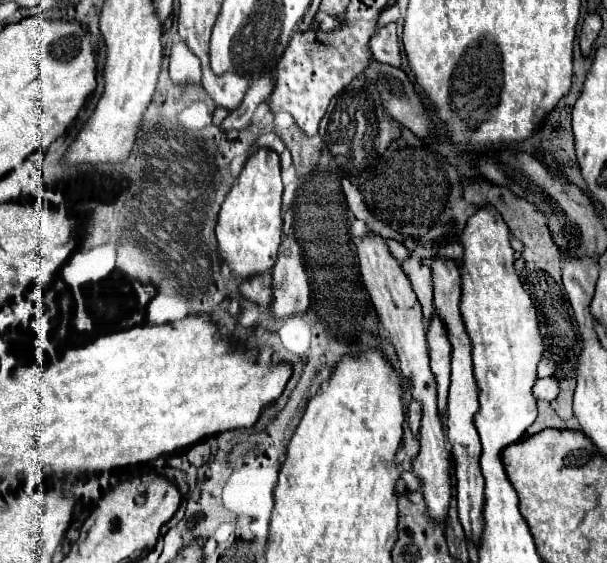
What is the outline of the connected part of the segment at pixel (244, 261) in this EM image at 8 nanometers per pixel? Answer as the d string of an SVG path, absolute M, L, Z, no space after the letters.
M260 147L250 153L222 203L216 237L222 261L242 279L254 273L272 271L282 241L282 179L280 155L276 151Z

